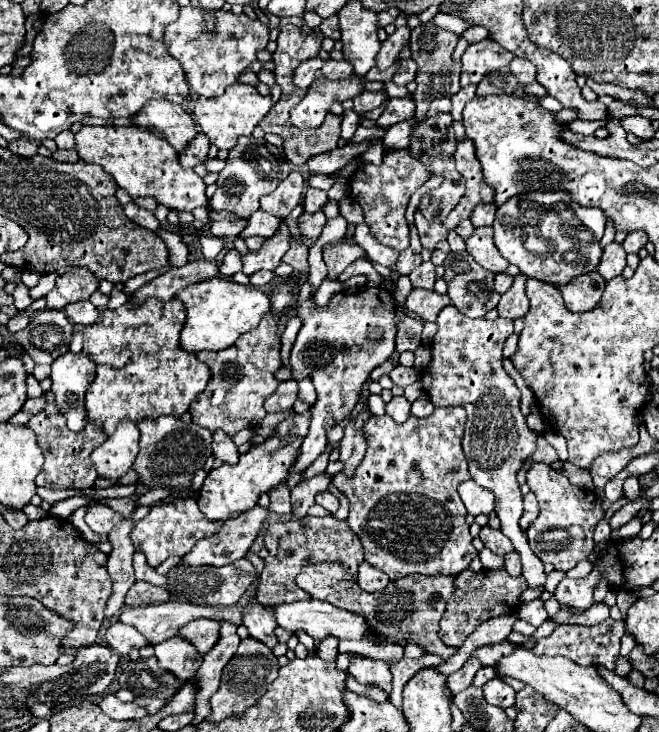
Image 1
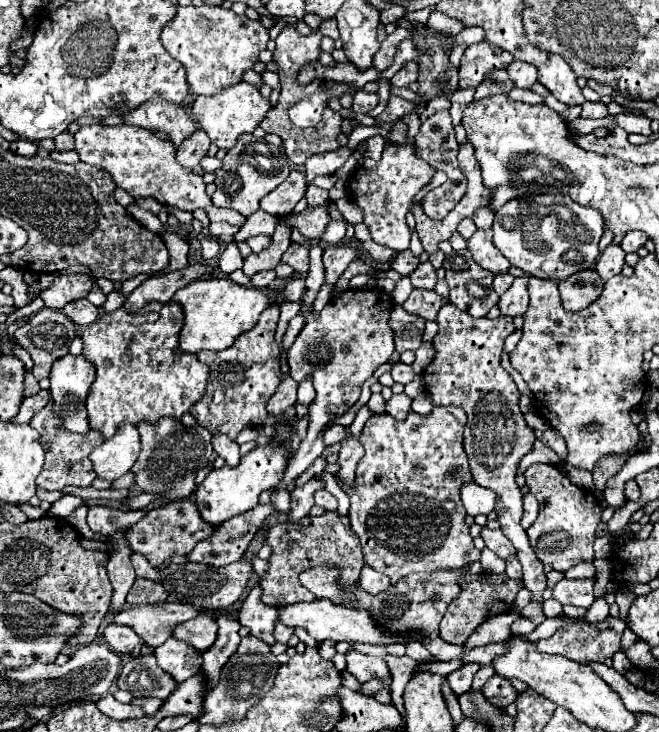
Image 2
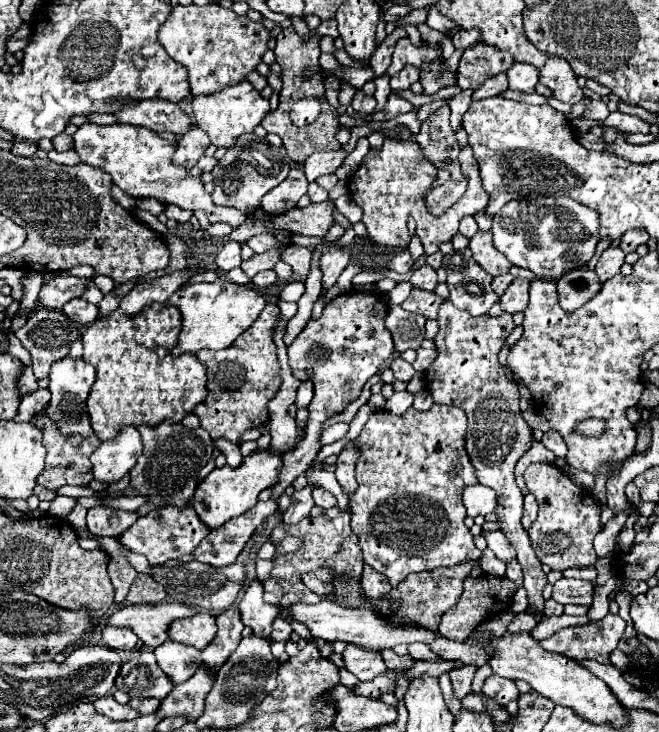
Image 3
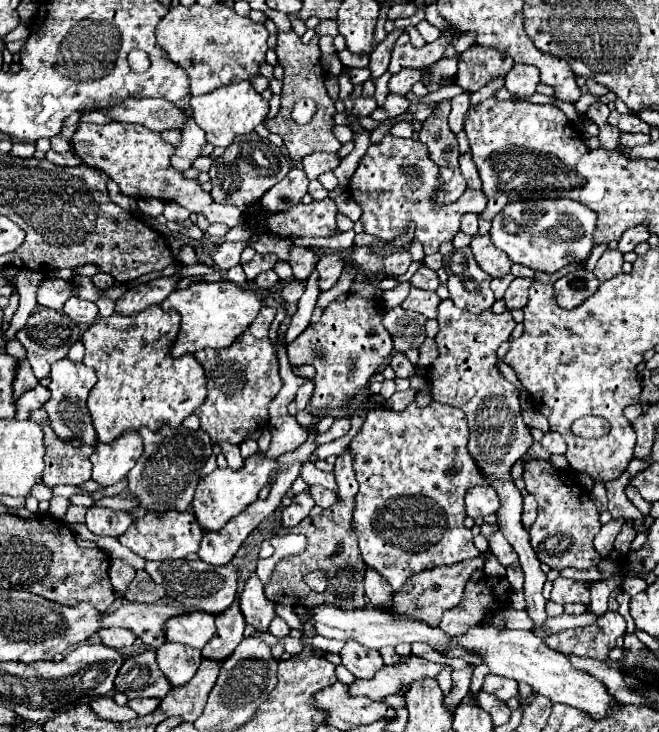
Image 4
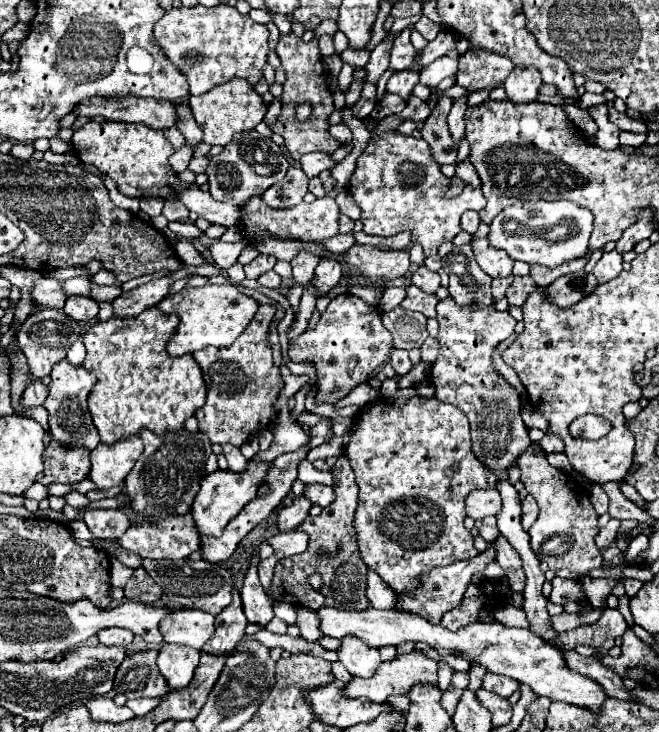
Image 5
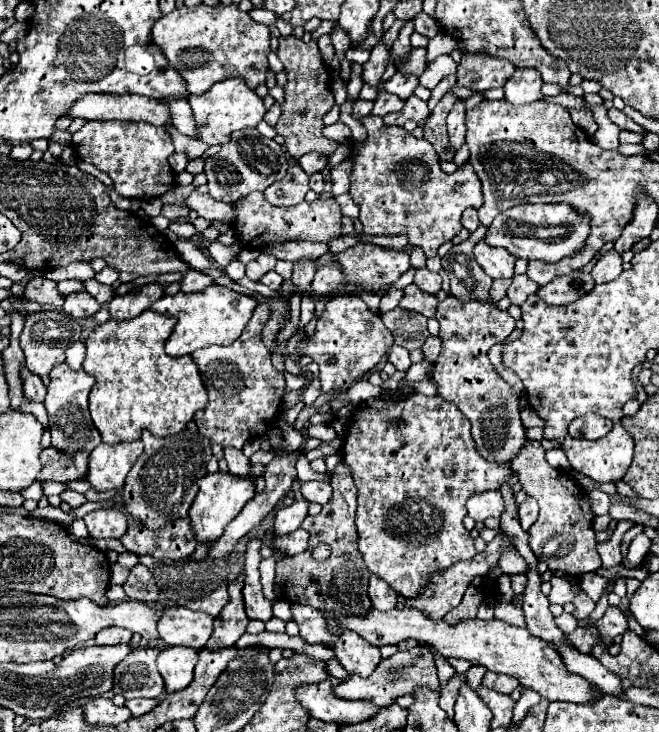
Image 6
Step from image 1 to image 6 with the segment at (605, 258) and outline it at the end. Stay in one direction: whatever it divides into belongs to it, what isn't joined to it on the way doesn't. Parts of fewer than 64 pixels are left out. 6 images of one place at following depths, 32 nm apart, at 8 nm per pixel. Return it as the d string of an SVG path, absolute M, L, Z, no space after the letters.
M610 250L606 252L598 262L596 266L592 268L592 278L594 278L594 284L604 284L604 282L610 282L610 280L616 280L620 274L622 274L622 258L616 250Z

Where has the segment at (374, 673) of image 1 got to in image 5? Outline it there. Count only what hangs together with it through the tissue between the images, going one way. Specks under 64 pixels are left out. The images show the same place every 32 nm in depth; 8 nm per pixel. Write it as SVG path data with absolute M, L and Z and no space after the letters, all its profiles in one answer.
M350 634L344 636L336 652L338 652L338 660L352 676L370 678L376 672L376 668L382 664L380 652L364 644L358 636L350 636Z

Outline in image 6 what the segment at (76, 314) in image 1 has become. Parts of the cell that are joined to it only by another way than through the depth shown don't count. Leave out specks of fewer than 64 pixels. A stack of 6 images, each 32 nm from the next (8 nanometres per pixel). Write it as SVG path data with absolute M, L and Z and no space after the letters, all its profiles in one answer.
M74 292L68 294L64 300L64 312L74 316L74 318L90 318L100 310L100 302L96 298L92 298L88 292Z

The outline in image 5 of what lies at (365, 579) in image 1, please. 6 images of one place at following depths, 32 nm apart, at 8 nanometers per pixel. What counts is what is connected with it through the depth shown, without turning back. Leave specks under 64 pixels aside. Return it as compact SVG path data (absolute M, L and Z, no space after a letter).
M372 570L368 572L366 584L368 584L366 596L370 600L370 606L380 608L380 610L396 608L396 592L384 580L380 580L380 576L376 576Z

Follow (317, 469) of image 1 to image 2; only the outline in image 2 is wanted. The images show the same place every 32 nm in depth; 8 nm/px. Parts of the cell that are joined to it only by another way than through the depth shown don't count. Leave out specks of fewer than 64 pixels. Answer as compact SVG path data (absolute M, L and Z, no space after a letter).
M318 457L314 463L306 470L304 473L302 473L298 479L296 480L296 486L304 485L306 482L308 482L313 476L316 474L320 474L320 472L323 472L325 470L325 467L327 465L327 462L324 457Z

